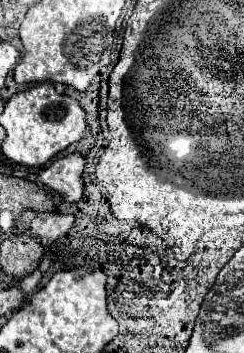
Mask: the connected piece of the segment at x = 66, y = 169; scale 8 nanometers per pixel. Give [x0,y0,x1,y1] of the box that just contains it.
[39,153,85,203]

